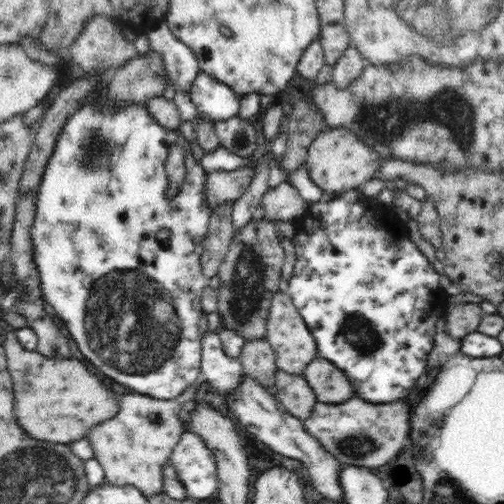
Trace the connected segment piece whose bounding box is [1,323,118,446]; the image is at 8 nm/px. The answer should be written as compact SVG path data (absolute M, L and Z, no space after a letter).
M6 323L2 324L1 331L5 336L2 343L7 356L7 369L11 374L12 390L15 396L16 422L22 427L24 434L30 435L33 441L46 441L58 444L58 446L69 445L86 438L87 433L95 425L114 416L114 408L118 408L114 394L102 382L98 382L98 378L94 374L90 374L82 362L58 357L45 357L36 350L25 349L18 342L16 331Z

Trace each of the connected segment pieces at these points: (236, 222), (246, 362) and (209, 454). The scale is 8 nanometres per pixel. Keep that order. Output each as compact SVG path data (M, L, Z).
M268 161L258 163L255 167L252 184L248 190L242 194L241 198L233 202L231 206L232 227L234 232L238 232L243 225L247 225L252 220L264 219L264 209L260 206L261 199L269 190L266 178L268 178Z
M267 339L246 341L239 354L246 376L257 380L262 387L275 394L275 373L279 367L275 359L275 352Z
M186 432L174 447L170 463L174 465L179 479L186 489L187 498L197 498L203 503L215 498L218 492L217 464L214 453L206 448L206 444L200 436Z

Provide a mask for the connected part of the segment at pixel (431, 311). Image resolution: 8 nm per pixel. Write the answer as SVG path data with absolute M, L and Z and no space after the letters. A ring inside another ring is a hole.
M325 198L321 201L310 203L307 210L299 219L294 220L295 235L292 238L295 247L296 262L293 274L284 284L284 290L305 320L310 333L314 335L317 344L317 356L328 358L335 367L346 374L354 387L355 394L368 403L384 404L393 400L406 399L413 396L413 389L418 382L423 381L428 364L428 354L434 348L436 336L436 322L444 315L447 302L447 292L440 286L440 273L438 273L428 258L418 249L410 239L406 230L405 218L396 210L375 205L370 199L366 202L346 202L339 198Z

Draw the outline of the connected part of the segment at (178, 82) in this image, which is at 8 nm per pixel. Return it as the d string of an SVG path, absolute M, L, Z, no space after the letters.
M162 21L154 30L147 32L151 51L162 55L169 81L174 84L176 95L173 101L180 109L182 121L193 120L197 114L195 104L191 99L194 80L201 72L194 63L192 50L180 42L166 22Z

